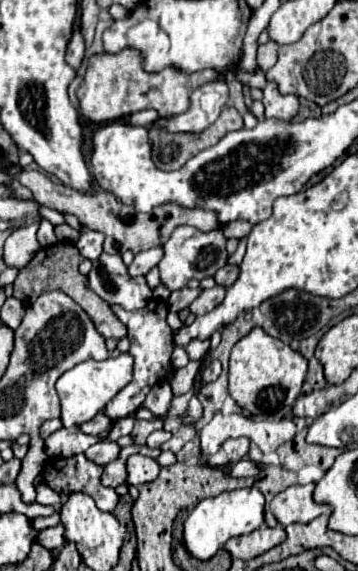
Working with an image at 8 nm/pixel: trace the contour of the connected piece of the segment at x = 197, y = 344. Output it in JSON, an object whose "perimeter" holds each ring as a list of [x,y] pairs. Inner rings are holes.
{"perimeter":[[[193,339],[193,341],[189,341],[189,345],[187,345],[185,349],[187,349],[191,361],[199,361],[199,359],[203,359],[203,355],[209,351],[209,341]]]}

